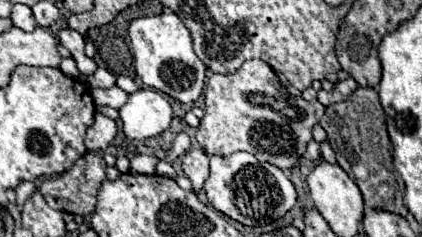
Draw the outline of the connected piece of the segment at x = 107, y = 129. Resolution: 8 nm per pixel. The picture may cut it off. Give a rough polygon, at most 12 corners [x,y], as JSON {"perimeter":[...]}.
{"perimeter":[[100,113],[86,135],[88,151],[106,151],[116,123]]}

